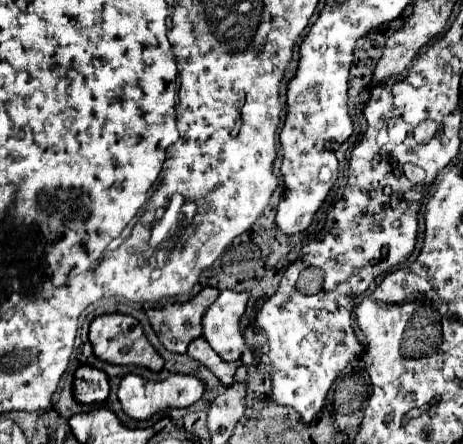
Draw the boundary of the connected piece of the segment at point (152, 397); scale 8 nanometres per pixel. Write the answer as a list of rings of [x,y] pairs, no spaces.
[[[175,373],[175,375],[169,375],[167,379],[163,381],[147,381],[139,375],[125,375],[121,379],[121,385],[119,385],[119,401],[121,401],[121,407],[123,411],[133,417],[133,419],[149,419],[153,413],[157,413],[159,409],[167,409],[167,407],[189,407],[193,405],[195,401],[201,399],[205,391],[205,383],[201,379],[197,379],[195,375],[183,375],[183,373]]]

